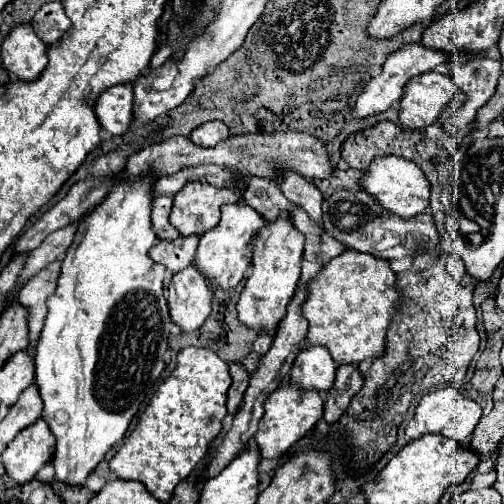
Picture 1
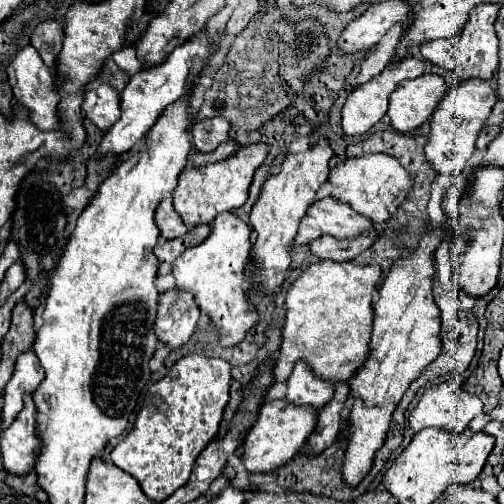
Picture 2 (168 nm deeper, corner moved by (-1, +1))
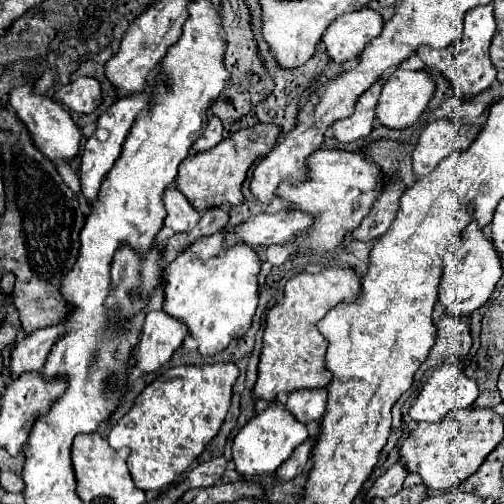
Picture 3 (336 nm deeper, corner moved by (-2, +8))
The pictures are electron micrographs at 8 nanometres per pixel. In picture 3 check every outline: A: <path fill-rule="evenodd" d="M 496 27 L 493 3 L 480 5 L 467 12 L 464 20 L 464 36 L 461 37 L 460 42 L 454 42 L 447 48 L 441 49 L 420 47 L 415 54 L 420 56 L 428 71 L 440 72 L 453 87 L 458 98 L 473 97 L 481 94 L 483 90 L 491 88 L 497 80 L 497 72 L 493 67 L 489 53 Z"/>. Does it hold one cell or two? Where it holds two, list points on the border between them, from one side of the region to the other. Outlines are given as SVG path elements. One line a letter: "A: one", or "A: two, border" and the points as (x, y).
A: one

